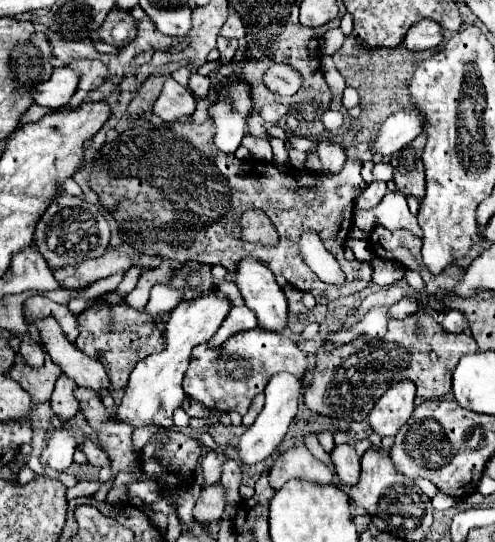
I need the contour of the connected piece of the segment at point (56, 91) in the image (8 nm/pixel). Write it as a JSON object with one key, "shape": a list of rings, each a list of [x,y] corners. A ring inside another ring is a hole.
{"shape":[[[62,66],[62,68],[56,68],[50,76],[48,82],[42,82],[36,90],[34,90],[34,102],[40,104],[40,106],[46,106],[46,108],[62,108],[68,104],[68,100],[74,96],[74,92],[78,90],[78,82],[80,82],[80,76],[68,68],[68,66]]]}

